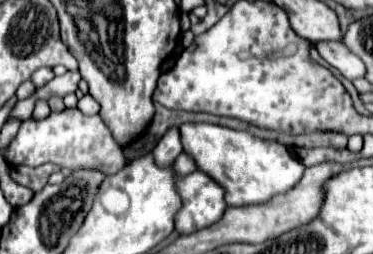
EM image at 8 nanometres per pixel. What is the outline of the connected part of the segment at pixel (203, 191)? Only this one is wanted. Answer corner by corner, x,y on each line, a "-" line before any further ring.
193,171
181,177
175,187
183,201
175,215
175,229
181,235
195,233
213,225
227,209
223,189
203,171

